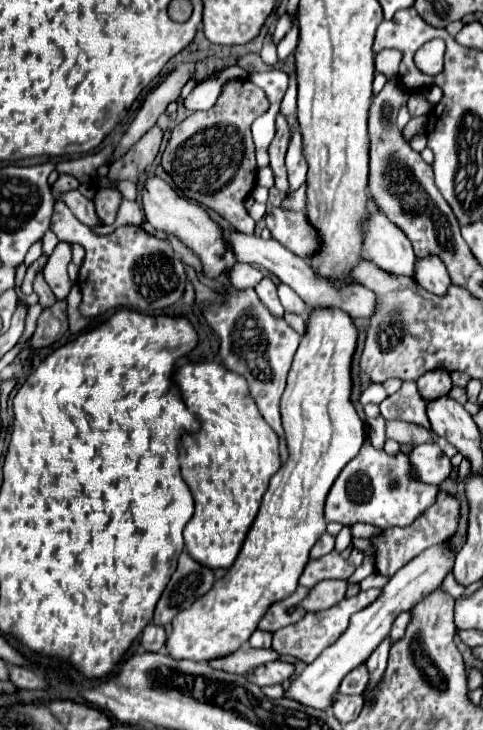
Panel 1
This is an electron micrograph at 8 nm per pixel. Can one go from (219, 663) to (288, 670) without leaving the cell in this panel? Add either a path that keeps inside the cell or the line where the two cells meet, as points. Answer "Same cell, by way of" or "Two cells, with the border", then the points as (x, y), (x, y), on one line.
Two cells, with the border (247, 676), (258, 666), (268, 664), (268, 662), (276, 662), (276, 660), (278, 660)

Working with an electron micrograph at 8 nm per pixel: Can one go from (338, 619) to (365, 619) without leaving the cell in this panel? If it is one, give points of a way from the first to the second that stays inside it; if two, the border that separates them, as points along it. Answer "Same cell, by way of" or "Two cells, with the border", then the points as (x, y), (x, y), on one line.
Two cells, with the border (308, 665), (344, 634), (348, 629), (352, 616), (357, 611), (364, 610), (365, 607), (373, 604), (380, 597), (383, 588)

